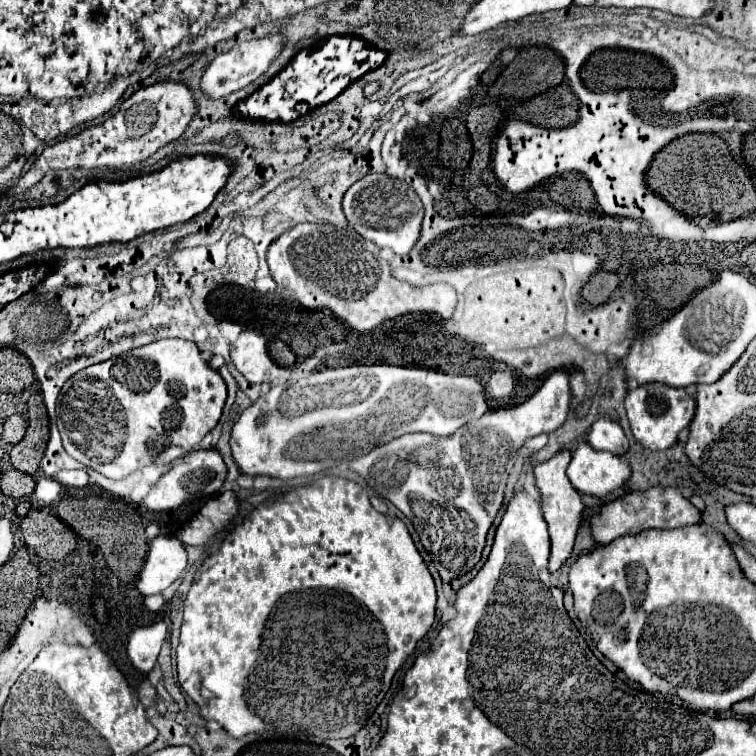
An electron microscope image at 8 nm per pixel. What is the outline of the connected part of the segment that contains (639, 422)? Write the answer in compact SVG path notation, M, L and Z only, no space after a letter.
M660 382L636 386L626 394L626 412L632 432L636 440L650 450L670 448L678 440L680 430L692 422L694 410L696 410L696 400L684 388L672 388Z

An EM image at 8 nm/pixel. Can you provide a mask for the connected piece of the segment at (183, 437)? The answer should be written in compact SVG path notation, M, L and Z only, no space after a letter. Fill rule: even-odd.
M164 338L76 372L64 384L58 396L58 430L62 434L64 448L72 458L112 480L122 480L148 464L166 466L176 458L196 450L200 440L218 424L226 396L226 384L222 376L218 370L208 366L194 342L182 338Z

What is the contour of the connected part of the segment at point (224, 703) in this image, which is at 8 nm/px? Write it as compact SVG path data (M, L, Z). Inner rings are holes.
M324 476L308 486L302 486L302 488L296 488L292 492L286 492L284 498L280 500L266 500L262 502L260 506L256 506L256 510L244 518L244 522L240 526L236 526L224 540L222 540L222 546L218 548L216 554L210 554L204 564L200 566L200 574L198 574L198 580L190 586L190 592L184 600L184 622L182 622L182 632L180 632L180 644L178 644L178 650L176 650L176 660L178 660L178 682L182 686L182 690L200 706L200 714L202 718L206 720L216 720L224 730L228 730L234 738L242 738L250 732L262 732L262 730L284 730L284 732L312 732L312 736L318 736L318 738L350 738L352 734L356 734L358 730L362 730L362 726L366 724L368 716L374 712L374 708L380 704L380 700L384 698L384 694L388 692L390 688L390 682L392 682L392 676L396 674L396 670L404 664L404 660L414 652L416 648L416 642L422 640L426 636L426 632L430 630L430 626L434 624L434 610L436 610L436 588L434 588L434 578L430 576L420 552L416 550L410 534L408 534L408 528L406 524L400 520L400 518L390 518L388 514L380 514L372 508L370 500L368 500L368 494L364 492L364 488L354 482L354 480L346 480L346 478L338 478L338 476ZM202 688L206 688L210 692L210 698L204 700L202 698Z

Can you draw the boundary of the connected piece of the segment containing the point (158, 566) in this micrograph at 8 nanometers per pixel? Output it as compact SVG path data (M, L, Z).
M156 536L138 574L136 588L144 596L164 592L188 566L186 550L176 536Z

